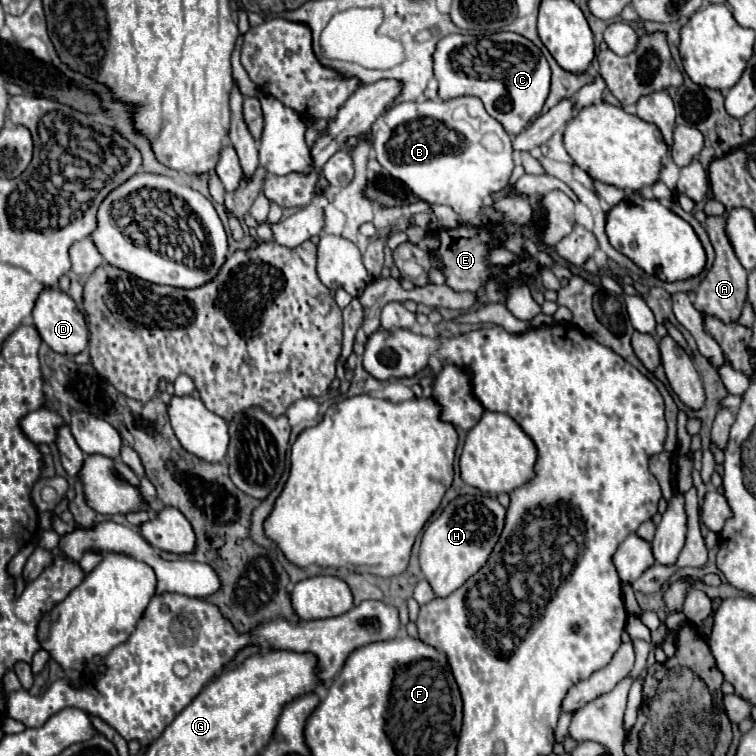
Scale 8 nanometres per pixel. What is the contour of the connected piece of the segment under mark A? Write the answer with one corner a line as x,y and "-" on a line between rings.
716,216
716,218
706,220
706,230
708,230
708,236
714,244
716,260
714,260
714,266
710,268
710,272
706,274
706,278
702,280
702,284
696,290
694,306
696,306
698,312
712,314
712,316
716,316
716,318
720,318
722,322
728,324
728,322
736,322
740,318
740,312
742,312
742,306
744,306
744,300
746,300
746,276
748,276
748,272
738,262
730,242
724,234
724,220
726,220
726,216

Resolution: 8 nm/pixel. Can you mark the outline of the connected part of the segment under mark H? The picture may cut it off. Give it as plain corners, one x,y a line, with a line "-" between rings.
458,496
426,526
420,544
420,568
438,598
456,592
460,584
488,562
488,556
504,528
504,516
506,508
494,496

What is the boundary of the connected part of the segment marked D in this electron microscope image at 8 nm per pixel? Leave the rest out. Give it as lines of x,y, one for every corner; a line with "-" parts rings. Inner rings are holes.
46,288
34,306
34,326
38,328
42,340
58,354
68,354
68,356
76,356
80,354
90,340
90,332
88,332
88,324
84,318
84,312
78,308
78,304
64,292
60,292
58,288

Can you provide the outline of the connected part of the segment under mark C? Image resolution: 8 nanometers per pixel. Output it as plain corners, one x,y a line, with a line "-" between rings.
496,32
484,38
472,38
470,34
450,34
442,38
434,52
434,76
440,84
438,96
442,100
460,96
480,98
486,112
498,120
508,134
520,134
536,116
540,116
550,92
550,68
546,58
528,38
514,32

